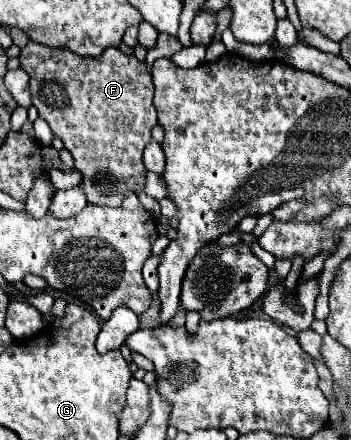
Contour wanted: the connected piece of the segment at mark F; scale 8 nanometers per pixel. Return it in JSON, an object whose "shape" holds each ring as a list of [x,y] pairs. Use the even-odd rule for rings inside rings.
{"shape":[[[29,41],[27,47],[23,47],[21,55],[19,55],[19,61],[21,61],[21,69],[29,73],[31,81],[29,81],[29,87],[31,87],[31,95],[33,95],[33,105],[37,107],[39,111],[39,117],[45,119],[51,127],[51,131],[65,143],[65,149],[73,155],[75,159],[75,171],[81,173],[81,189],[87,197],[87,203],[91,205],[105,205],[105,207],[119,207],[121,201],[129,195],[129,193],[137,193],[139,189],[143,189],[145,185],[145,175],[147,175],[147,169],[143,165],[143,149],[147,147],[147,143],[151,141],[151,129],[157,125],[157,113],[155,113],[155,107],[153,107],[153,79],[147,71],[147,65],[145,63],[139,63],[135,55],[125,55],[123,51],[119,51],[117,47],[109,47],[107,51],[103,51],[99,57],[79,57],[67,49],[53,49],[53,47],[47,47],[47,45],[41,45],[41,43],[35,43],[35,41]]]}

